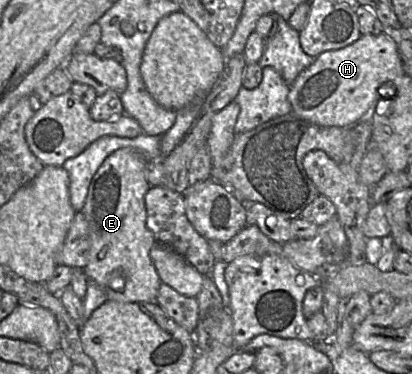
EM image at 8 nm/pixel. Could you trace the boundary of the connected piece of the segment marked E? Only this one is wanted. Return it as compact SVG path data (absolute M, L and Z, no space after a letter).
M124 147L114 151L104 160L103 164L99 167L96 174L94 175L88 189L84 206L81 210L89 226L91 242L88 264L83 269L88 279L96 282L105 291L108 300L115 300L119 302L156 302L158 290L162 283L150 258L150 250L157 241L154 237L154 234L147 227L145 195L151 187L146 177L148 161L150 161L150 159L147 156L132 147Z

